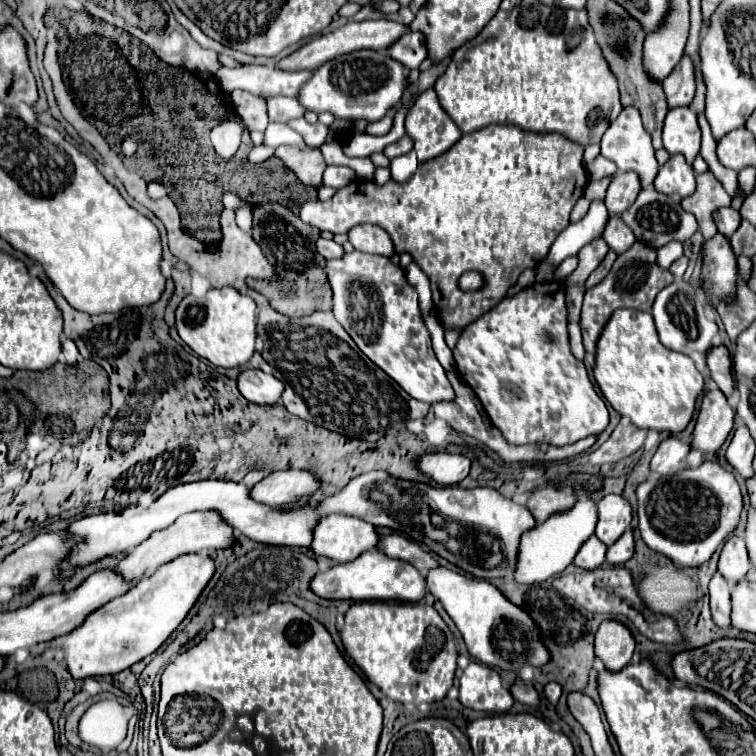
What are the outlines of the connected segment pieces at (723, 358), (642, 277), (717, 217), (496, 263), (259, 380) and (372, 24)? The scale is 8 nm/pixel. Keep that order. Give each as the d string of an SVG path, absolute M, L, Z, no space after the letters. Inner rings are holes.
M715 346L711 348L711 352L707 354L707 366L711 370L711 378L717 382L717 386L723 390L723 394L727 398L731 398L737 388L735 388L735 378L733 378L733 370L731 370L731 356L729 350L725 346Z
M635 242L627 252L619 254L611 272L605 276L605 280L601 284L597 284L595 288L587 290L585 292L585 300L583 300L583 310L581 310L581 334L583 334L583 346L585 346L585 352L595 356L595 346L597 346L597 340L605 328L605 324L609 322L611 314L619 308L635 308L635 310L651 310L653 302L655 302L655 296L667 286L673 282L673 276L669 270L663 270L655 264L655 250L641 244L641 242Z
M721 208L721 210L717 210L715 214L713 214L713 220L715 220L715 224L717 224L717 230L721 232L721 234L725 234L727 238L739 228L739 224L741 224L741 216L739 216L739 212L737 210L733 210L733 208Z
M493 124L473 134L463 134L463 140L459 140L455 148L435 160L419 164L419 170L409 182L397 184L389 180L381 188L375 182L351 182L339 188L327 202L305 202L301 206L301 220L331 234L347 234L355 224L365 222L381 226L389 232L397 254L409 252L429 276L433 304L439 310L443 326L465 328L477 316L497 306L511 284L517 284L519 274L527 268L535 268L547 256L559 232L567 228L569 214L583 196L589 180L583 166L583 152L585 146L557 132L527 132L511 124ZM467 270L483 274L485 286L479 292L459 290L457 280Z
M249 368L239 374L239 392L255 404L277 404L283 394L283 382L273 374Z
M367 20L367 22L347 22L345 26L329 32L329 34L323 34L315 40L311 40L309 44L301 46L297 52L293 52L291 56L283 58L277 66L281 70L315 70L319 68L323 62L335 58L335 56L341 56L343 52L351 52L351 50L385 50L389 48L401 34L405 34L409 28L399 24L399 22L391 22L391 20Z

